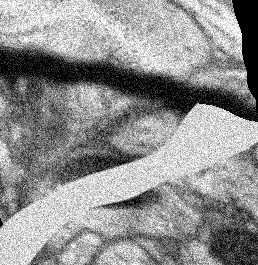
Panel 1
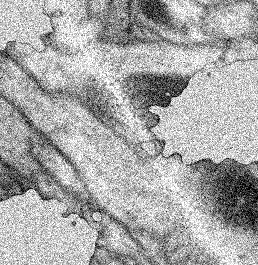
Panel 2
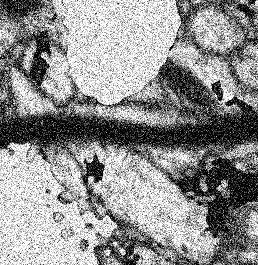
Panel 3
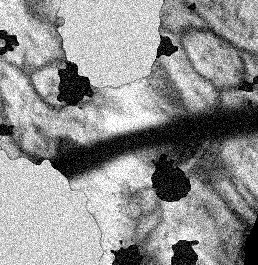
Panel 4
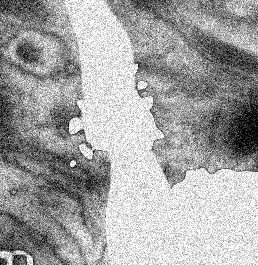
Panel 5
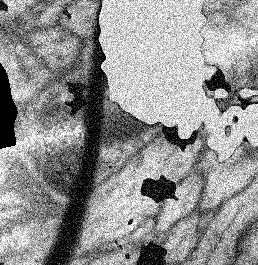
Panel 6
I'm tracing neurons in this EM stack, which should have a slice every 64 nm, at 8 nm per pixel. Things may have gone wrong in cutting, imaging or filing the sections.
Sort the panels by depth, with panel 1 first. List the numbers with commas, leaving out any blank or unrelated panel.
1, 5, 3, 6, 4, 2

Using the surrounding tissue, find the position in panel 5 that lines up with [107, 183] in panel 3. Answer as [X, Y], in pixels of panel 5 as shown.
[99, 210]

